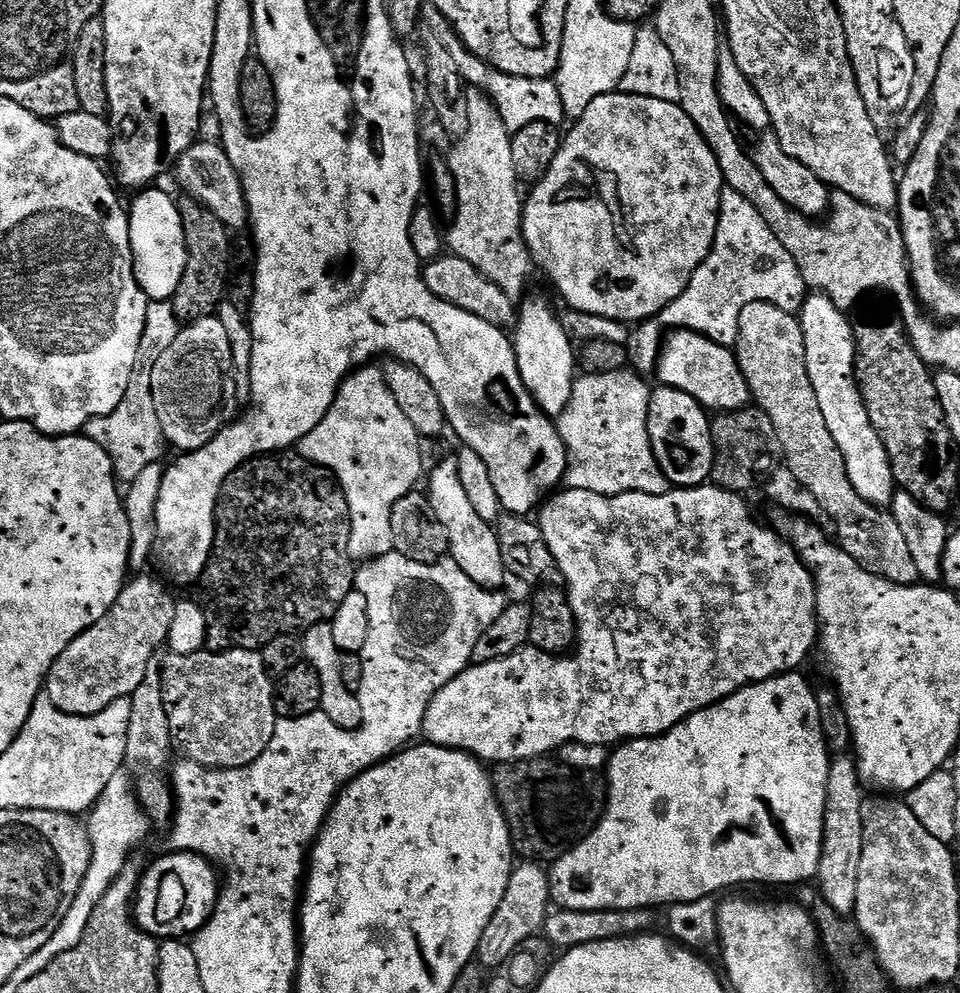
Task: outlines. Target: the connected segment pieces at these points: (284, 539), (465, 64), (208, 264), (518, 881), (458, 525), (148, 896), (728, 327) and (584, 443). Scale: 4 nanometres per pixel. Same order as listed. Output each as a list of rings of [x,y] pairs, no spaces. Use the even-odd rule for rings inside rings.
[[[288,450],[283,454],[269,454],[266,456],[258,456],[240,464],[236,469],[226,477],[224,485],[220,487],[220,497],[216,500],[216,533],[214,534],[214,542],[212,543],[212,553],[204,567],[204,573],[200,575],[198,581],[198,589],[200,588],[200,598],[198,597],[198,605],[204,612],[205,626],[207,628],[207,647],[213,652],[228,652],[232,648],[250,648],[259,650],[265,644],[269,644],[274,638],[279,636],[291,636],[293,634],[303,633],[305,628],[312,628],[316,624],[323,624],[331,621],[333,614],[338,610],[338,606],[342,606],[342,602],[346,599],[346,594],[350,594],[354,590],[354,561],[348,554],[348,539],[350,538],[350,530],[352,529],[352,515],[348,509],[348,503],[344,497],[344,492],[336,483],[336,477],[332,475],[328,469],[310,463],[304,456],[297,454],[295,451]]]
[[[425,7],[422,12],[422,20],[424,24],[428,23],[432,27],[431,35],[440,40],[442,46],[454,58],[454,63],[458,66],[458,74],[462,74],[465,85],[480,89],[485,96],[492,100],[493,106],[498,110],[498,114],[509,133],[522,130],[522,126],[530,126],[530,122],[546,122],[557,126],[565,123],[566,117],[562,98],[558,94],[555,79],[520,80],[517,76],[507,76],[505,72],[499,72],[492,65],[479,60],[469,48],[465,48],[460,37],[452,31],[448,20],[435,8]]]
[[[184,198],[179,201],[180,217],[186,238],[186,270],[182,274],[182,282],[178,282],[178,290],[170,301],[174,314],[181,322],[201,320],[204,316],[213,315],[219,309],[224,296],[224,263],[230,247],[229,229],[225,228],[206,206],[197,200]]]
[[[520,862],[513,867],[506,894],[502,894],[502,902],[498,902],[498,910],[494,910],[494,918],[490,918],[476,947],[475,959],[481,969],[497,968],[506,962],[506,958],[510,958],[510,954],[514,954],[514,950],[518,950],[522,941],[543,929],[544,920],[550,911],[548,877],[549,873],[536,862]]]
[[[455,459],[444,460],[433,470],[432,477],[428,480],[428,488],[426,487],[426,495],[438,522],[442,522],[444,527],[448,539],[447,555],[460,567],[462,574],[466,574],[466,578],[483,588],[503,589],[506,573],[495,527],[489,521],[478,518],[466,490],[462,490]]]
[[[173,851],[143,869],[134,897],[134,919],[140,931],[157,938],[184,938],[200,931],[216,907],[218,872],[202,856]]]
[[[725,187],[720,194],[718,230],[710,254],[700,263],[681,296],[674,298],[674,302],[653,319],[631,329],[627,345],[631,367],[655,373],[662,337],[669,330],[688,329],[731,349],[738,338],[742,306],[750,306],[750,302],[770,302],[796,314],[805,299],[806,285],[794,258],[790,258],[790,250],[778,242],[774,230],[766,226],[766,218],[762,218],[742,194]]]
[[[629,369],[577,377],[570,402],[556,420],[568,452],[567,487],[607,496],[628,492],[657,496],[671,491],[672,485],[657,465],[649,441],[651,393],[651,387]]]

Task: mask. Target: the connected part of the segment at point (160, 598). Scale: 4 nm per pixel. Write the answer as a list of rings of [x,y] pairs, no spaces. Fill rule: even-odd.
[[[155,575],[152,576],[129,579],[108,613],[78,638],[74,638],[74,642],[70,642],[70,646],[66,646],[64,653],[56,659],[48,672],[46,695],[57,710],[71,716],[93,716],[106,710],[110,702],[118,702],[118,698],[131,698],[134,690],[142,686],[146,674],[153,667],[152,659],[156,651],[165,647],[169,621],[177,606],[177,601],[172,600],[171,594],[167,592],[169,589]]]

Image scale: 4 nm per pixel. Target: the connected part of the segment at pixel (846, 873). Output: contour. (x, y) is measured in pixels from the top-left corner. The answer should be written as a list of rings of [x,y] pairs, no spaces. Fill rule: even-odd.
[[[851,755],[840,756],[828,765],[826,778],[826,806],[824,807],[824,837],[822,852],[814,884],[820,887],[819,899],[829,904],[839,916],[848,916],[855,910],[855,884],[858,882],[859,854],[862,850],[860,801],[862,799],[860,774]]]

